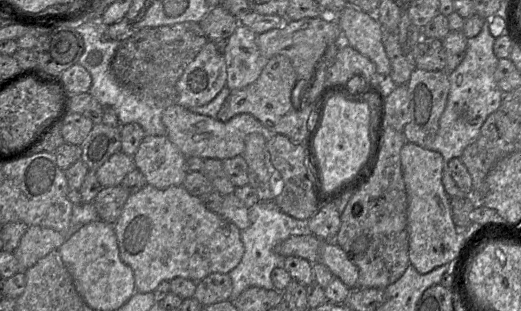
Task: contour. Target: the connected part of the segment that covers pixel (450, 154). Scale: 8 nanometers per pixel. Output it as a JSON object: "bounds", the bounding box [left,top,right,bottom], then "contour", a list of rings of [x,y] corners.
{"bounds":[427,20,504,163],"contour":[[[485,20],[480,33],[468,38],[466,54],[461,63],[448,74],[450,91],[447,104],[441,115],[437,134],[427,148],[439,152],[445,163],[452,158],[460,158],[465,148],[477,140],[486,118],[500,108],[504,93],[495,80],[499,59],[493,51],[494,41],[489,23]]]}

